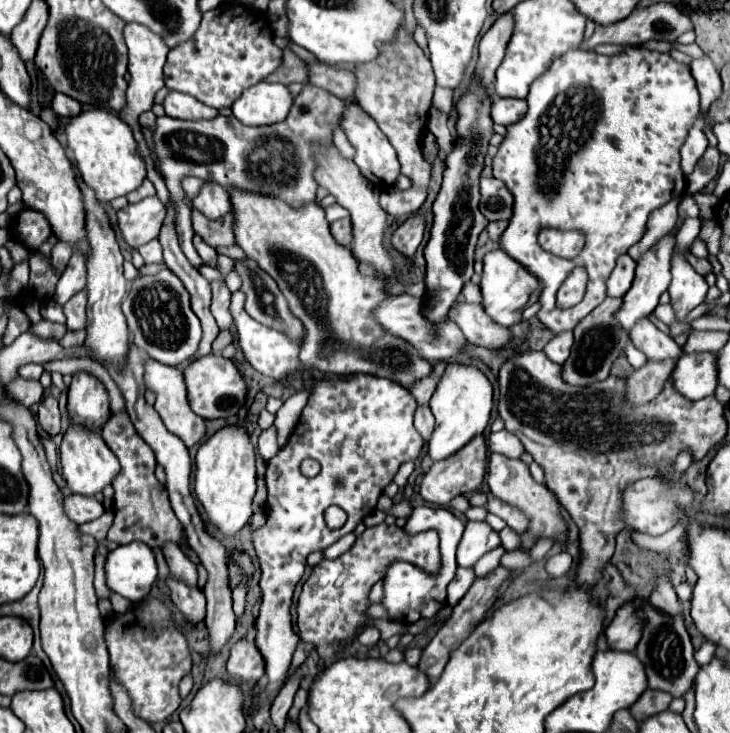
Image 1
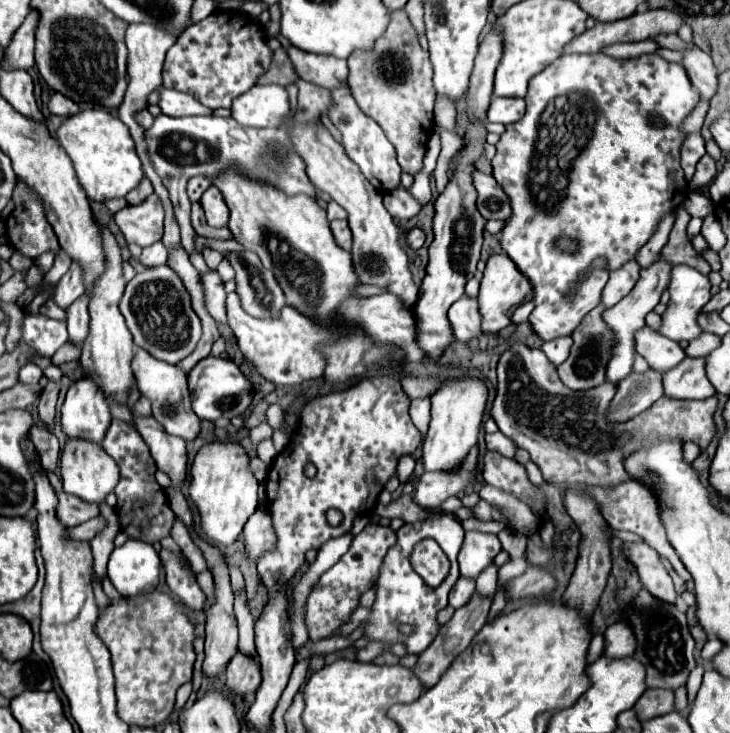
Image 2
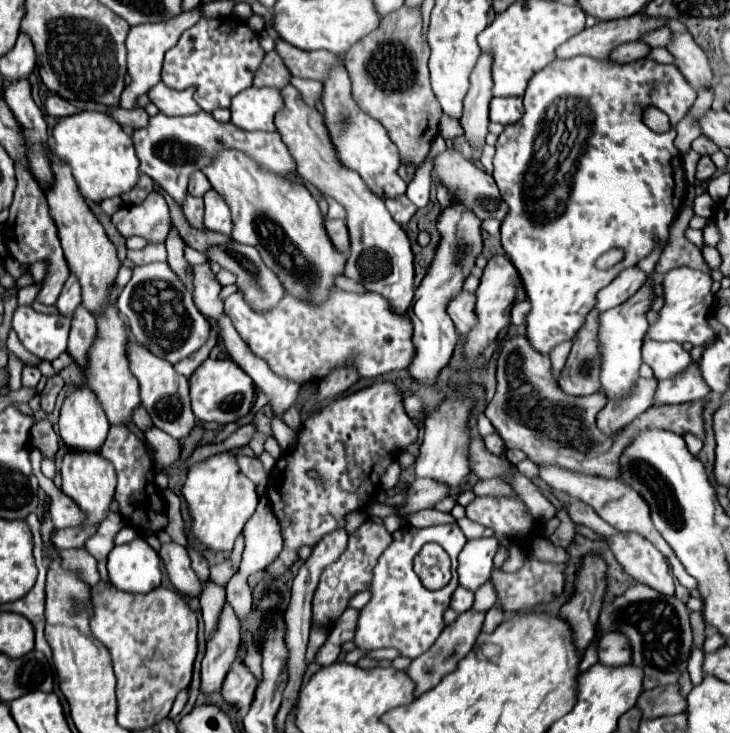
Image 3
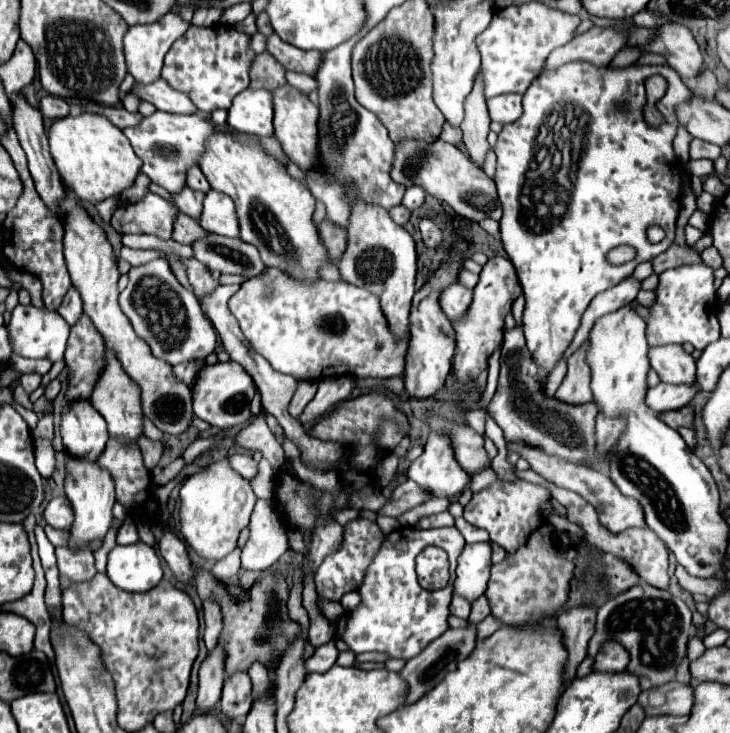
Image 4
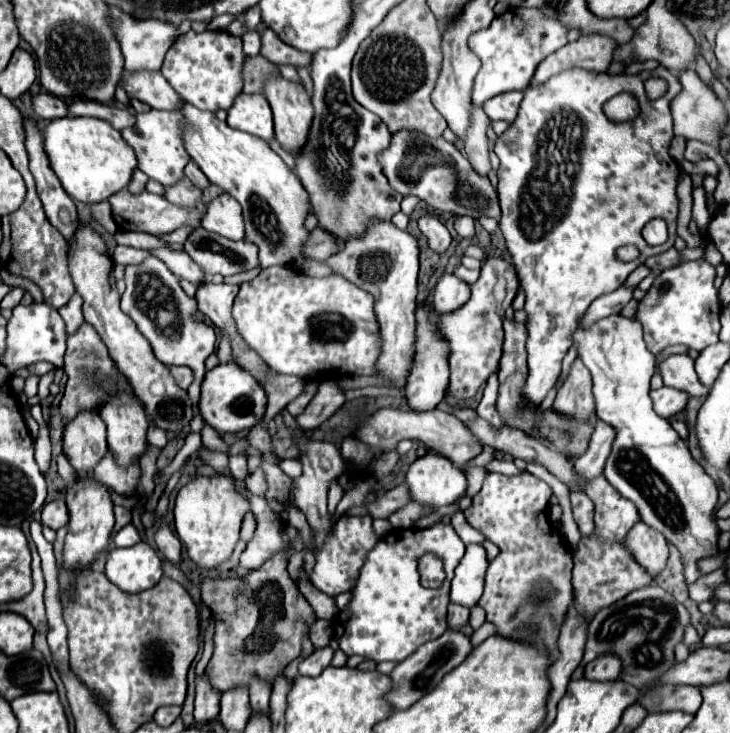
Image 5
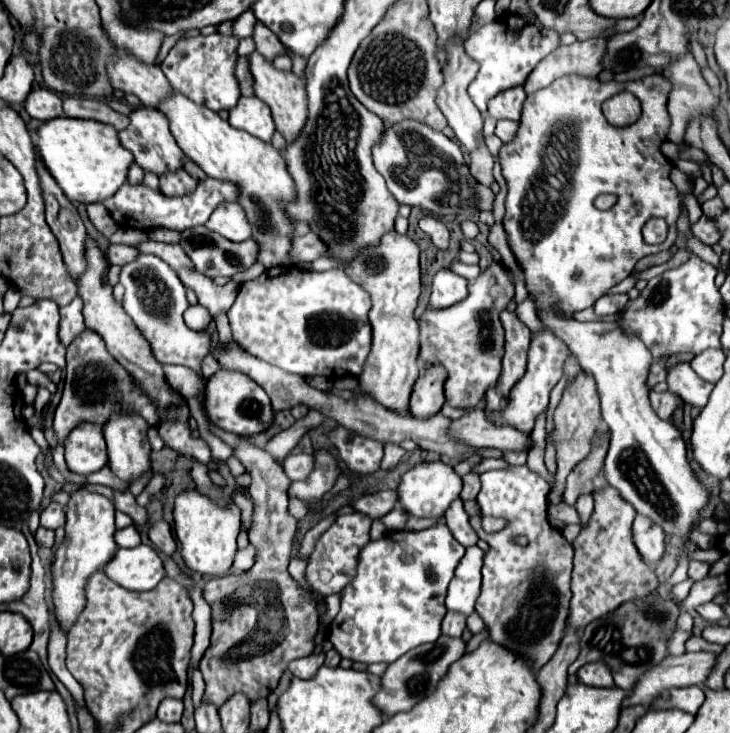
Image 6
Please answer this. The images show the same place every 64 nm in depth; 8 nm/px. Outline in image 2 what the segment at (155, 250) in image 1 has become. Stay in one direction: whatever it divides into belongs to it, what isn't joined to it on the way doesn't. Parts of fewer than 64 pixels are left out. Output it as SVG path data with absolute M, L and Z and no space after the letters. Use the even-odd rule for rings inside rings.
M156 242L156 244L152 244L152 246L142 248L142 254L140 254L140 258L138 258L138 262L144 264L144 266L166 264L166 260L168 260L168 252L166 252L166 248L164 248L162 242Z

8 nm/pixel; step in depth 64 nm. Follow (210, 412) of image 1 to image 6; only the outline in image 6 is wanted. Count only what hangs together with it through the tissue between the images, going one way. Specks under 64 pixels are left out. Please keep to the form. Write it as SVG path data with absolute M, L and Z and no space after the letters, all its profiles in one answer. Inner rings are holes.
M218 370L206 388L206 404L208 404L208 418L228 432L236 432L238 436L252 436L266 432L274 424L274 410L270 404L268 394L248 376L230 370Z

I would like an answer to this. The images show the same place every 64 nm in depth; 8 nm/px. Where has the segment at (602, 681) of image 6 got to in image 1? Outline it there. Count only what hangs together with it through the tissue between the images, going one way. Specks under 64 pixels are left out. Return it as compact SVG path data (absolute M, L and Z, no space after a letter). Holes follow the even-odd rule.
M632 602L622 606L604 634L610 650L634 652L640 640L640 620L636 620L636 606Z

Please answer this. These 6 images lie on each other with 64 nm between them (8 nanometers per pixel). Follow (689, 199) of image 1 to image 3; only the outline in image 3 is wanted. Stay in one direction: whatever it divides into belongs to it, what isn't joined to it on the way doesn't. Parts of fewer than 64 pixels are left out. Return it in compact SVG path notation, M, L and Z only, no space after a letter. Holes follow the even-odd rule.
M704 192L704 194L700 194L700 196L694 198L694 214L710 218L712 212L714 212L714 200L710 198L708 192Z

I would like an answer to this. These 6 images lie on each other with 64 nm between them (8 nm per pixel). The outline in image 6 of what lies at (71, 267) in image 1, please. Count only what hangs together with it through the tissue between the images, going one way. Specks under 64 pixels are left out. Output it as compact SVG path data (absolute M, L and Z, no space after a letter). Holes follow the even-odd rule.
M76 296L72 300L72 304L60 308L60 316L62 316L62 320L60 320L58 336L60 336L60 342L64 346L70 346L72 340L86 330L84 316L82 316L82 298Z

